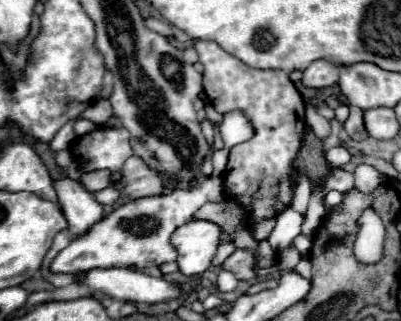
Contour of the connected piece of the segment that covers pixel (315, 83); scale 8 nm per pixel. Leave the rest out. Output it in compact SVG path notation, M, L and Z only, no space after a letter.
M315 60L303 72L303 84L309 88L327 88L337 84L339 80L339 66L329 60Z

